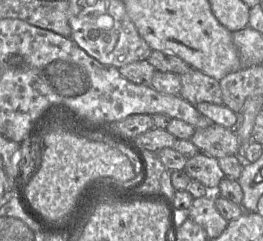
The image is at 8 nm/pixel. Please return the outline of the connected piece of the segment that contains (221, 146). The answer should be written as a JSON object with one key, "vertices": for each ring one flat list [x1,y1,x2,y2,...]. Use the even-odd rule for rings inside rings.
{"vertices":[[213,123,206,128,196,129,190,141,204,153,217,159,238,155,243,159,243,152,234,129]]}

